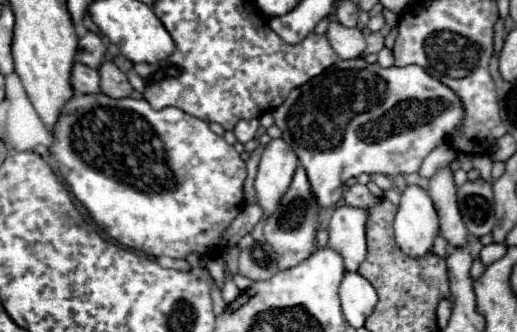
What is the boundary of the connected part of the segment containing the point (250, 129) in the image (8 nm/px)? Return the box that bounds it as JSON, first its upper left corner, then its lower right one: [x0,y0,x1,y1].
[234,119,260,143]

